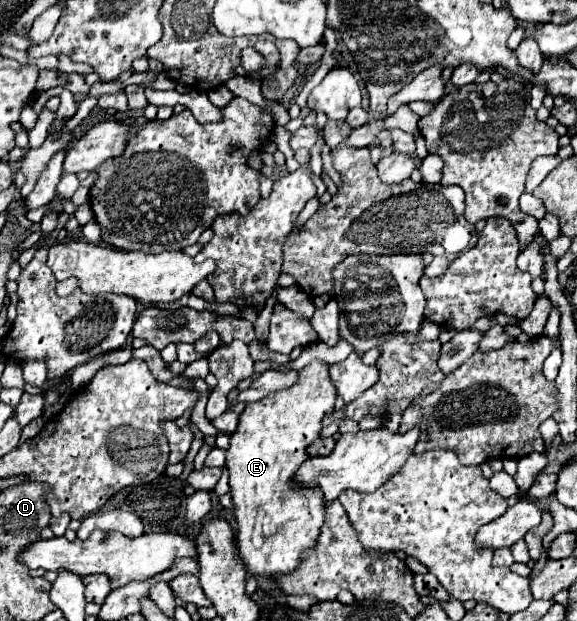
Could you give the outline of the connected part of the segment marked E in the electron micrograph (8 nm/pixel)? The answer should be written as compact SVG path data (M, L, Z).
M320 361L310 363L310 377L300 377L292 387L274 391L272 395L248 403L240 413L238 429L232 433L230 447L226 451L226 469L230 473L230 497L234 503L234 519L238 525L236 533L236 557L246 565L250 573L256 577L288 575L292 573L300 561L302 553L314 549L320 529L326 519L326 501L318 487L304 485L296 481L296 471L302 467L310 455L306 453L306 445L312 439L320 437L322 417L328 411L334 411L336 389L328 377L328 365Z

